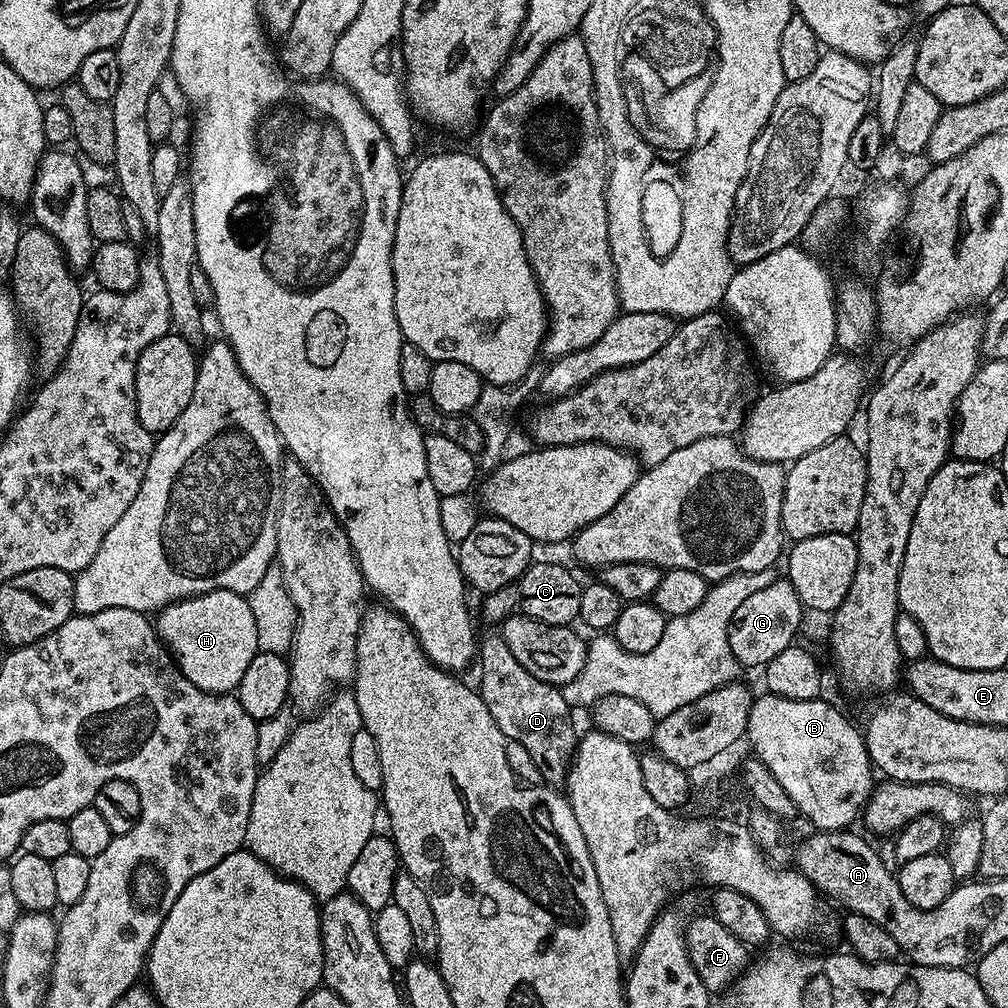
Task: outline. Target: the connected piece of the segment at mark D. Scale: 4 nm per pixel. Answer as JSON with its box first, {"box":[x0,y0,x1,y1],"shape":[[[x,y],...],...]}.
{"box":[477,630,579,785],"shape":[[[494,630],[488,632],[479,639],[477,645],[481,674],[479,694],[505,739],[510,742],[514,740],[524,748],[547,783],[559,785],[558,782],[563,783],[567,777],[568,765],[571,764],[579,740],[570,716],[572,709],[557,685],[542,682],[523,669],[503,636]]]}

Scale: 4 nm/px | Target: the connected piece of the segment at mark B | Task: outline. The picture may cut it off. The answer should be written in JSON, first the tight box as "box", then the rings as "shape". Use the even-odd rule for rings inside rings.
{"box":[747,694,874,832],"shape":[[[771,694],[757,695],[752,701],[747,743],[752,743],[755,759],[760,760],[778,778],[779,784],[786,789],[786,794],[794,798],[794,806],[801,817],[805,816],[813,829],[821,832],[843,832],[857,823],[862,809],[868,802],[874,787],[874,769],[868,759],[864,745],[864,734],[835,708],[827,704],[824,698],[819,700],[795,700]]]}

